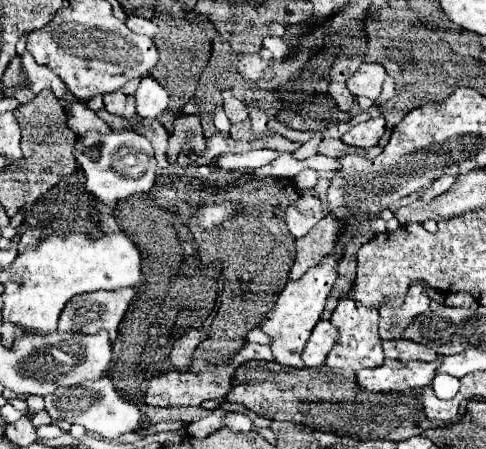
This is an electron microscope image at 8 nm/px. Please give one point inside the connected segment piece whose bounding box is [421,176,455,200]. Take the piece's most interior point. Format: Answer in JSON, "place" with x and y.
{"place":[442,184]}

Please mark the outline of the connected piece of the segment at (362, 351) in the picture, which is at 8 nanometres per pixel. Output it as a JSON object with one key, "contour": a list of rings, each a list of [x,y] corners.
{"contour":[[[349,298],[339,300],[339,304],[331,316],[331,324],[339,328],[341,340],[339,340],[339,346],[333,350],[333,354],[329,354],[329,358],[325,362],[329,368],[361,370],[361,368],[377,368],[383,364],[385,356],[383,356],[383,348],[381,348],[381,338],[377,334],[377,324],[379,324],[377,308],[363,306],[361,302],[355,302]]]}

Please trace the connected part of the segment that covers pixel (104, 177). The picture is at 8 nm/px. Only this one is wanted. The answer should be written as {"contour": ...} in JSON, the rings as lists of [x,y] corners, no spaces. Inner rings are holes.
{"contour":[[[85,132],[76,140],[75,158],[87,178],[85,190],[107,206],[115,206],[117,202],[127,200],[133,194],[149,192],[155,186],[155,174],[153,174],[155,156],[151,142],[135,132],[111,132],[111,134]],[[86,149],[97,151],[87,154]]]}

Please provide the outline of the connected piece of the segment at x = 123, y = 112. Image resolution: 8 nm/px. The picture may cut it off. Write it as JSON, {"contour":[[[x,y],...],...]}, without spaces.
{"contour":[[[133,80],[129,84],[125,84],[123,88],[119,88],[117,92],[105,96],[105,110],[115,114],[115,116],[123,116],[123,118],[133,118],[137,116],[135,112],[135,90],[137,90],[139,80]]]}

